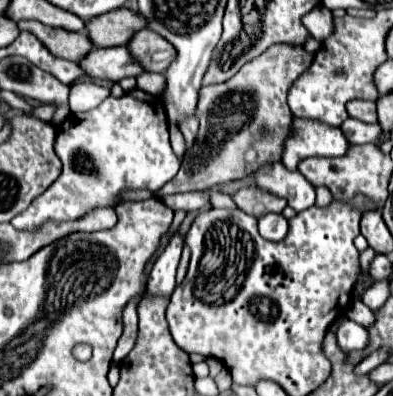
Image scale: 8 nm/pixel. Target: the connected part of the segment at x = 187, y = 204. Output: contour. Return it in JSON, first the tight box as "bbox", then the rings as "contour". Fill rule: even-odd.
{"bbox":[163,191,209,211],"contour":[[[197,191],[197,193],[167,195],[167,199],[163,197],[163,203],[167,203],[173,211],[199,211],[209,205],[209,193]]]}

